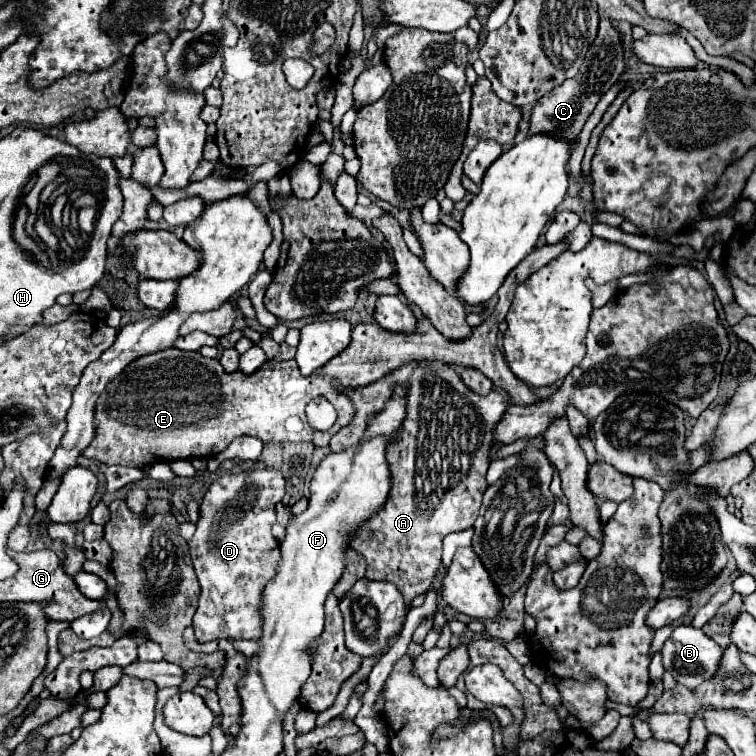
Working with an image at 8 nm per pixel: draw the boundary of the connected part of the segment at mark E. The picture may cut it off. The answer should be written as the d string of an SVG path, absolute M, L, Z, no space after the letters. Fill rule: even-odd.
M566 241L536 247L506 277L506 283L498 291L494 313L474 329L470 339L464 339L462 343L450 343L450 339L444 339L444 335L432 327L428 317L418 319L416 331L412 333L394 333L378 327L378 323L360 323L352 329L352 343L308 377L298 371L294 359L282 363L266 361L256 373L244 375L240 371L224 373L218 359L206 359L198 351L178 351L170 347L142 355L112 379L98 397L94 407L96 435L82 455L124 467L146 467L154 461L210 459L222 453L240 435L258 437L264 443L310 441L316 447L328 447L332 435L346 427L354 417L352 401L334 389L334 381L346 389L366 387L410 361L442 361L446 365L472 367L488 377L494 387L506 391L512 405L534 405L540 397L524 381L516 379L496 345L498 323L504 321L508 313L514 287L566 249ZM316 397L326 397L338 411L338 419L328 431L316 431L306 421L304 409Z

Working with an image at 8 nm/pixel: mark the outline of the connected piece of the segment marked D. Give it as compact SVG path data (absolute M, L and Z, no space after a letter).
M274 467L242 471L238 475L216 479L200 503L200 519L196 523L196 533L190 539L190 557L200 581L200 603L192 621L196 641L208 643L214 639L258 639L258 599L262 597L262 587L274 575L274 563L280 555L272 551L278 549L278 541L272 537L272 525L276 523L276 503L286 493L286 481L282 473Z

